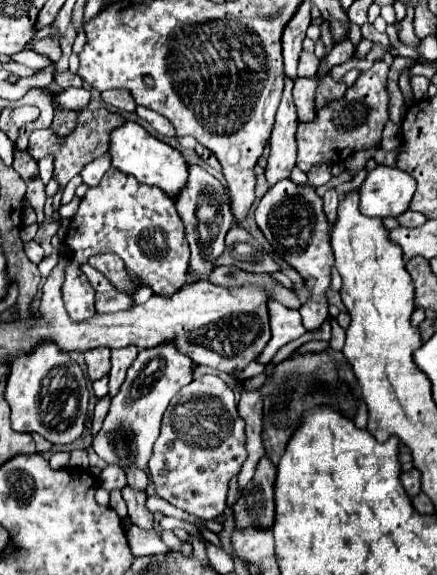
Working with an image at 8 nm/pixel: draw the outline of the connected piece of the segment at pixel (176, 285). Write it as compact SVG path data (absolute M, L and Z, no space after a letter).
M111 167L103 175L103 181L97 187L87 189L87 193L83 195L83 199L79 203L75 219L71 217L71 223L67 227L67 235L63 241L67 247L69 263L65 267L65 281L61 285L61 295L63 295L65 309L73 321L83 321L93 317L95 289L83 275L81 265L87 263L87 259L91 255L97 255L97 253L117 253L123 259L123 263L127 265L129 277L139 287L149 287L153 291L153 295L159 295L159 297L169 295L171 297L173 293L177 293L179 289L185 287L185 273L189 269L189 249L187 249L183 221L177 215L173 199L159 193L157 187L149 187L149 185L135 181L135 177L131 177L129 173L119 173L119 169L115 169L115 167Z

